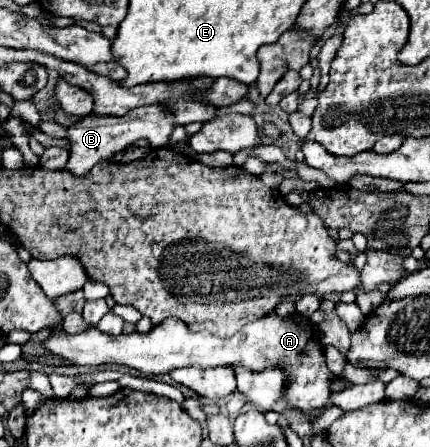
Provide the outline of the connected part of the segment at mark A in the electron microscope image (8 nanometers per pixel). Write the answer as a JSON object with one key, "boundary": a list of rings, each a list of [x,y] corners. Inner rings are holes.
{"boundary":[[[276,313],[264,315],[262,319],[248,323],[228,339],[214,337],[206,331],[194,333],[180,319],[164,319],[164,323],[154,325],[150,333],[134,331],[110,337],[98,331],[96,327],[90,327],[76,335],[54,333],[44,341],[44,345],[54,355],[60,355],[74,365],[98,367],[104,363],[118,363],[150,375],[168,375],[178,367],[190,367],[190,365],[204,369],[240,365],[252,371],[264,371],[278,365],[284,373],[282,401],[300,411],[324,409],[332,393],[330,383],[334,373],[326,365],[318,325],[314,325],[312,321],[304,321],[298,315],[292,317],[280,317]]]}

